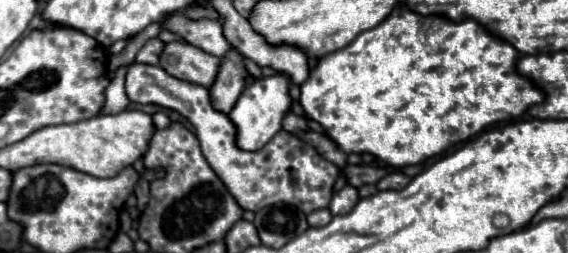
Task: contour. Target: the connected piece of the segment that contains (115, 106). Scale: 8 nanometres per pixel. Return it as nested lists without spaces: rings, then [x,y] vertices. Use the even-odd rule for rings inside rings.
[[[120,66],[114,72],[112,82],[108,84],[104,96],[106,96],[106,104],[102,108],[100,114],[118,114],[122,110],[126,110],[126,106],[130,104],[128,96],[126,96],[126,88],[124,88],[124,80],[126,80],[126,70],[128,66]]]

